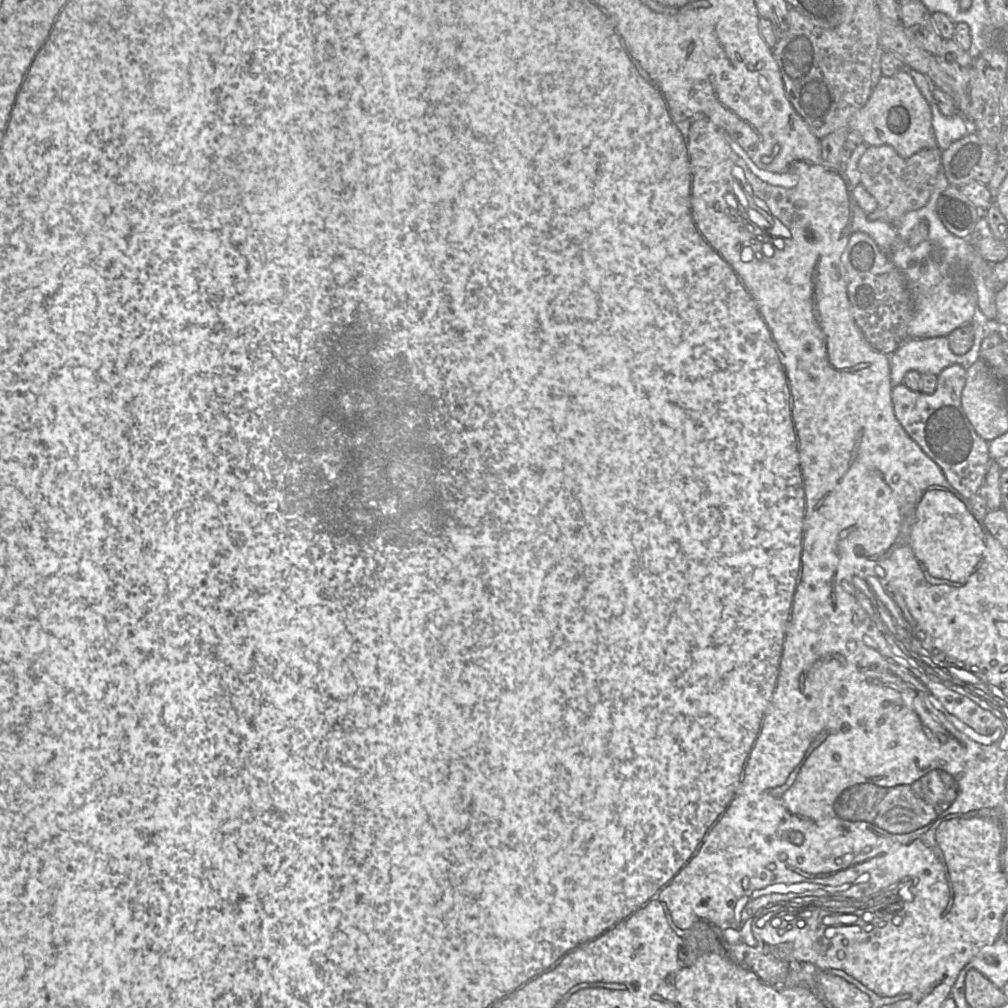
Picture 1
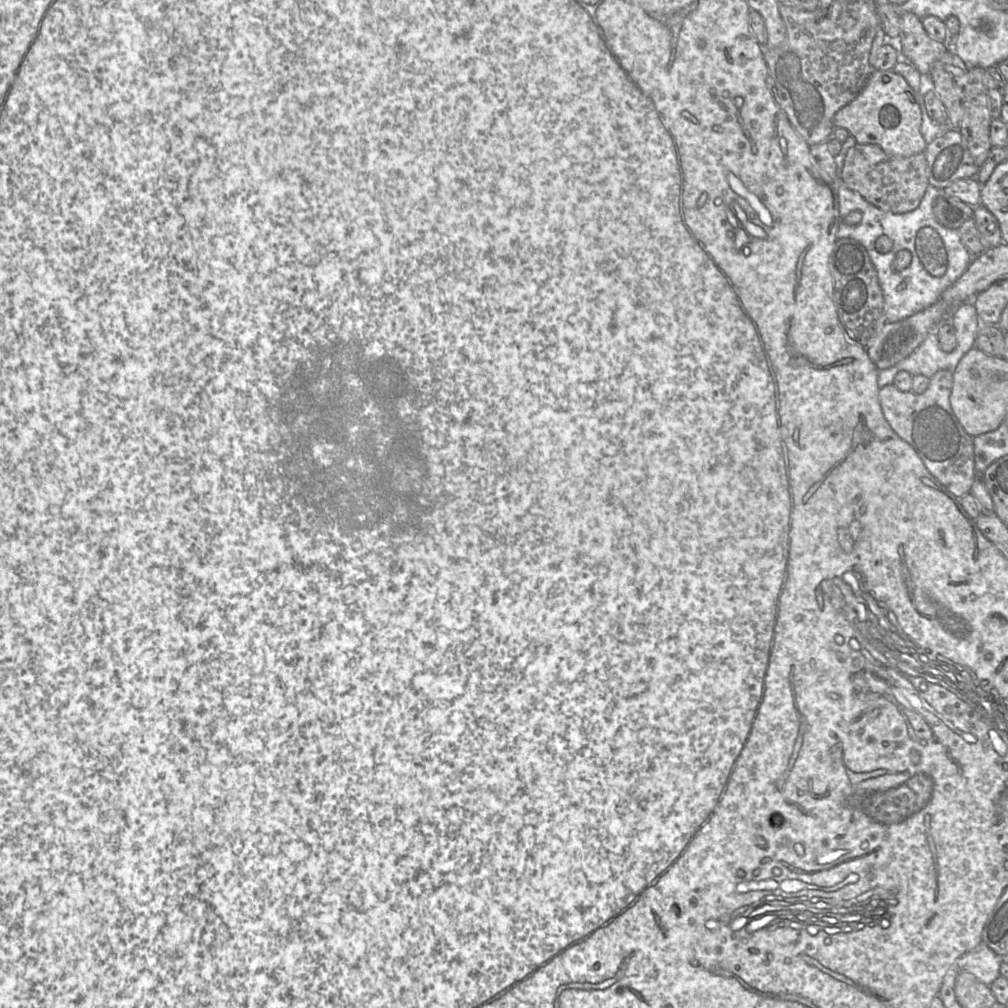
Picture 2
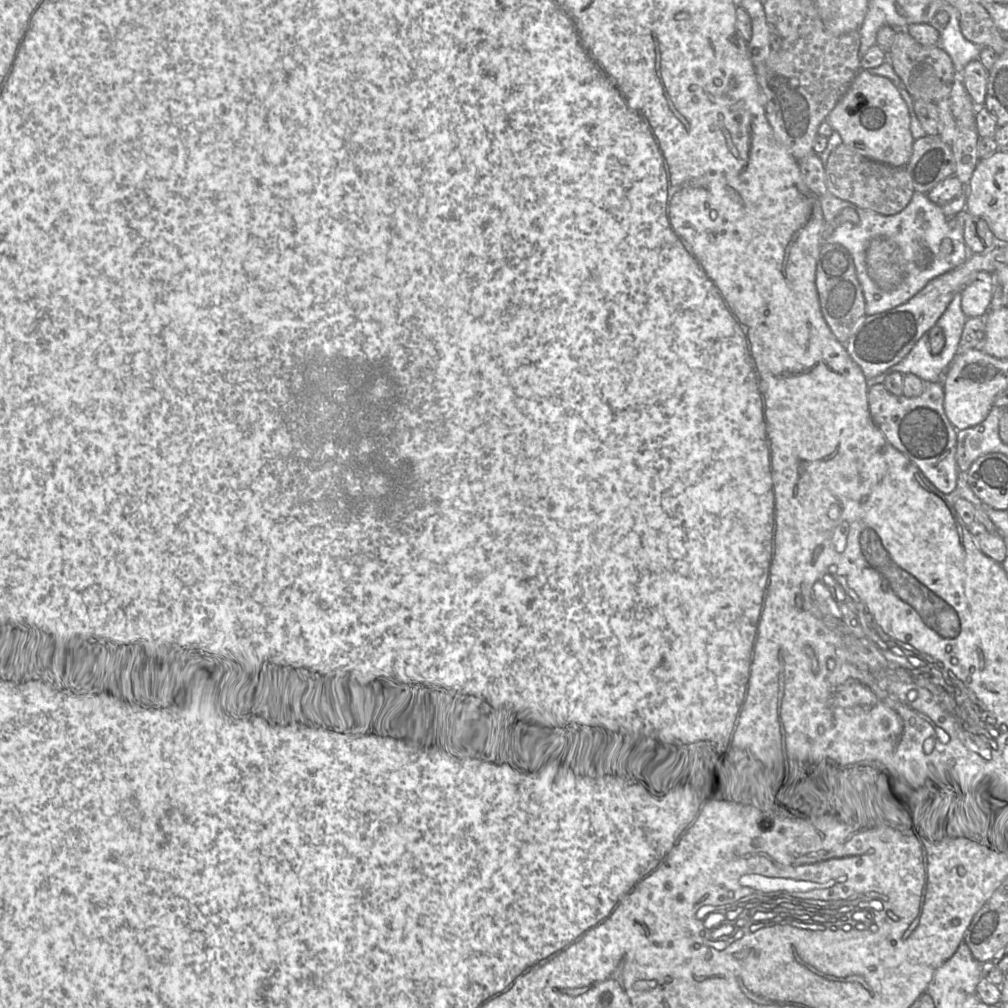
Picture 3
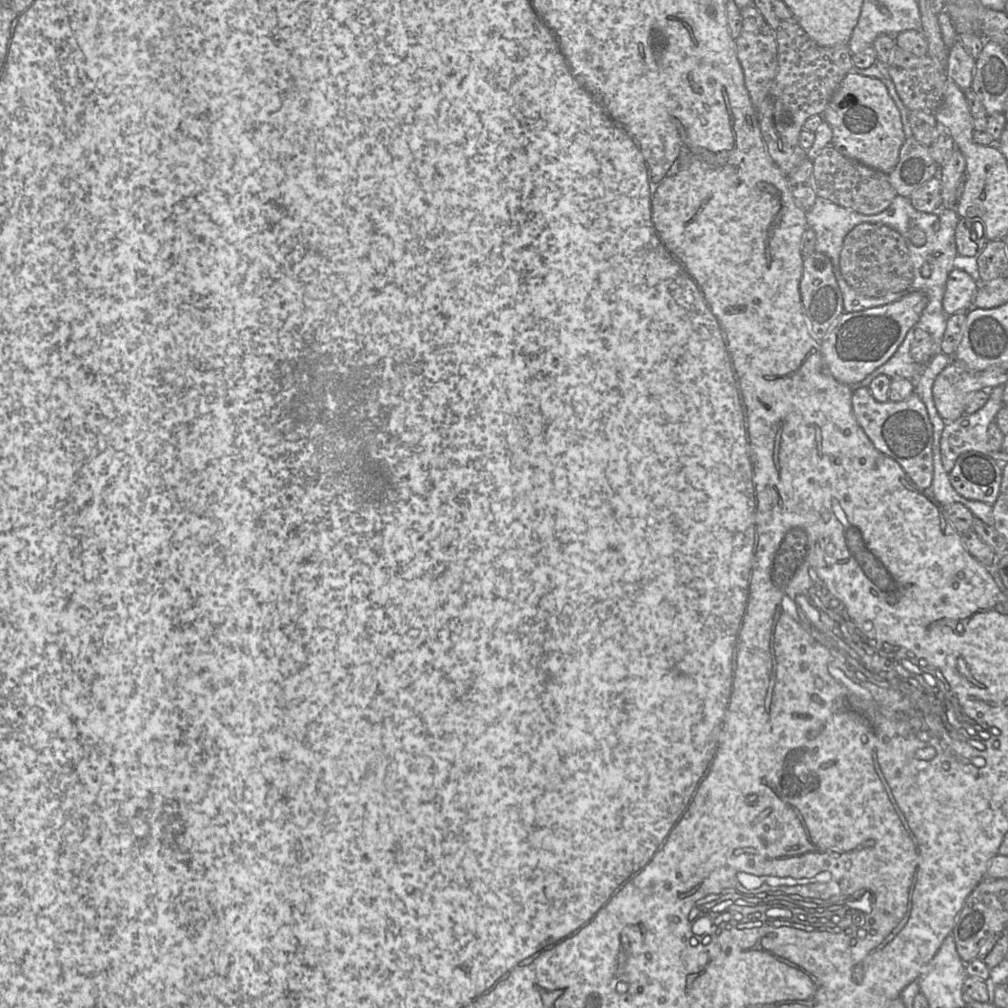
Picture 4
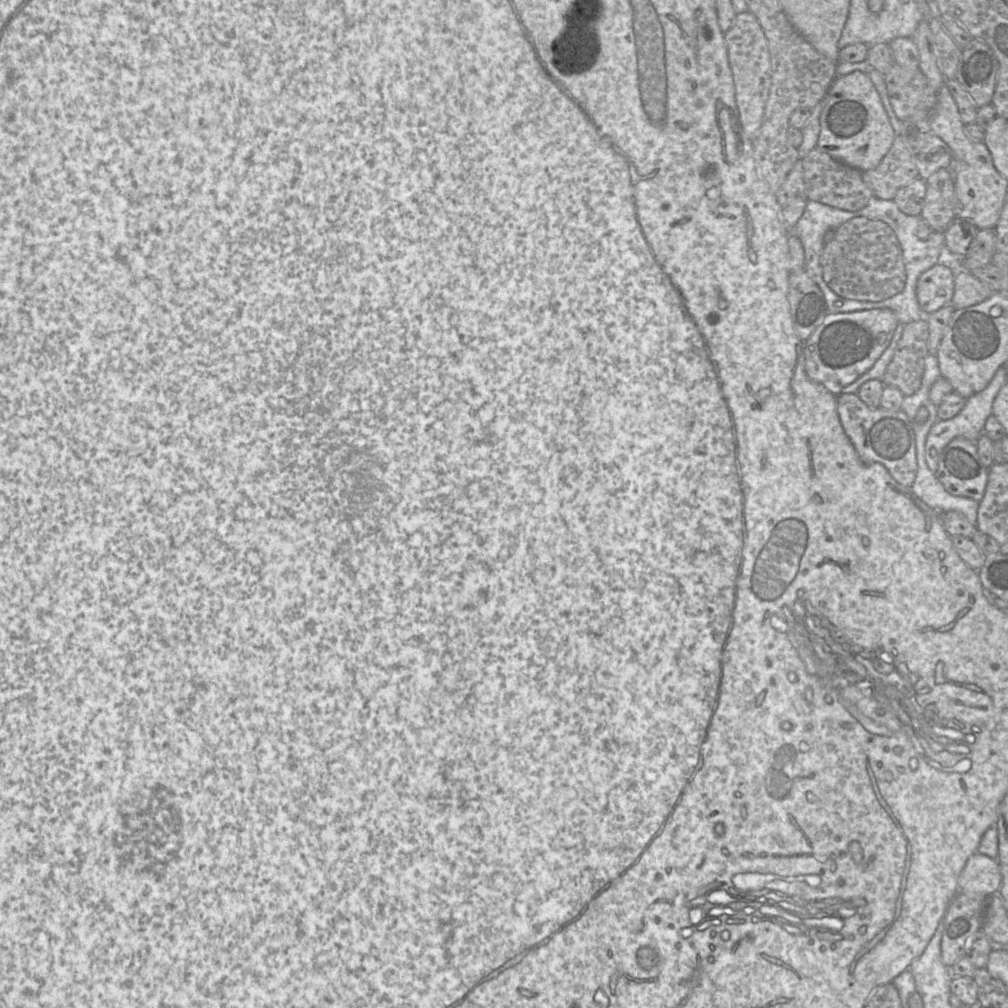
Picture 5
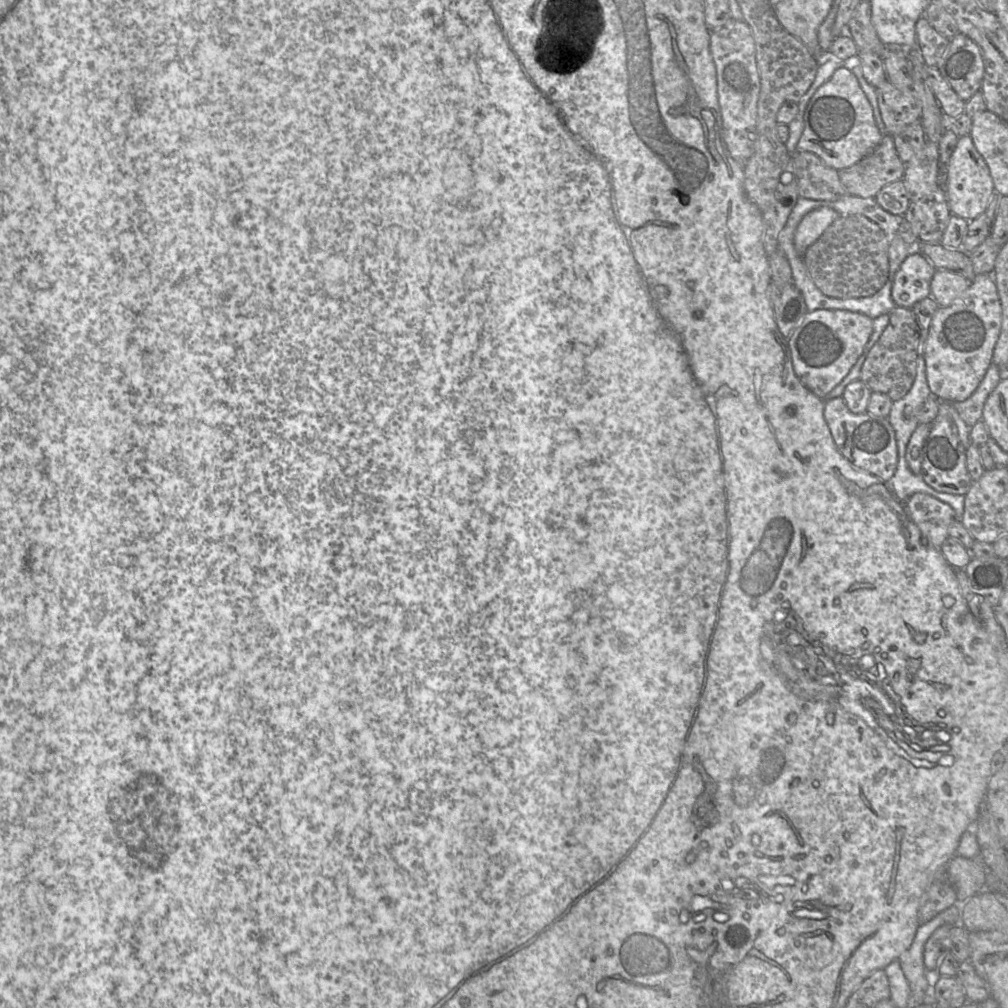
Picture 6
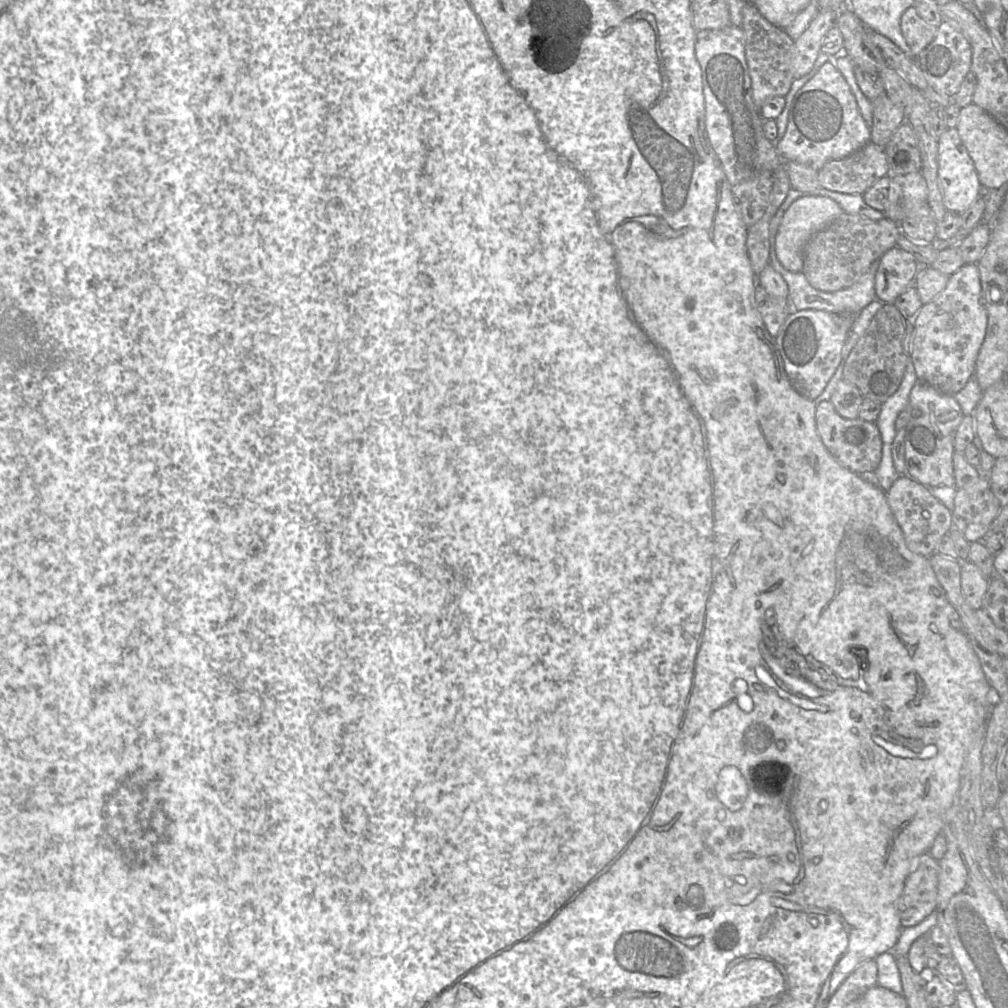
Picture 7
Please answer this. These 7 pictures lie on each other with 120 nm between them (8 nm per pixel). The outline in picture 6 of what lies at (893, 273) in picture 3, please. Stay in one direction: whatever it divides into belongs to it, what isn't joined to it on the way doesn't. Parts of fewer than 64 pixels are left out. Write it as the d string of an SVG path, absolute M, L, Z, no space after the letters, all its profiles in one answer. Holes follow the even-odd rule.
M863 215L839 216L821 237L808 247L803 259L818 289L835 298L876 294L889 280L889 247L886 233Z

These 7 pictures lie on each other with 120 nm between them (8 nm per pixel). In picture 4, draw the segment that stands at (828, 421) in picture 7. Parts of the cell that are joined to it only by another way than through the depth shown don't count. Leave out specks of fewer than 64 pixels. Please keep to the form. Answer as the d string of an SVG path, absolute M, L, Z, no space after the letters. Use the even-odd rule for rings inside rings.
M868 386L857 388L852 393L852 408L858 424L862 427L874 446L897 461L911 480L922 489L930 489L934 474L933 425L929 419L925 404L915 393L900 402L878 402L871 394Z

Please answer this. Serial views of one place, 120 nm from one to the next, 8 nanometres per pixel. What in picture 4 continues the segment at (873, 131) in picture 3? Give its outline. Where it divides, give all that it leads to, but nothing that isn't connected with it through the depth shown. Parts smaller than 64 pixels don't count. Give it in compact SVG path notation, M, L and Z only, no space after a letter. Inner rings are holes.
M848 73L822 113L832 129L830 146L842 155L889 174L906 140L901 113L885 84L877 78Z

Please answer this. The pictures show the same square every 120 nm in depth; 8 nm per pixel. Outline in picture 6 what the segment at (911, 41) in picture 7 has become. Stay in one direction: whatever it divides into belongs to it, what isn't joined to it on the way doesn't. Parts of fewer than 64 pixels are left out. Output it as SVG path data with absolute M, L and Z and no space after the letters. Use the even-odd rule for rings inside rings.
M926 17L918 19L916 37L925 63L936 67L947 49L949 39L933 28Z

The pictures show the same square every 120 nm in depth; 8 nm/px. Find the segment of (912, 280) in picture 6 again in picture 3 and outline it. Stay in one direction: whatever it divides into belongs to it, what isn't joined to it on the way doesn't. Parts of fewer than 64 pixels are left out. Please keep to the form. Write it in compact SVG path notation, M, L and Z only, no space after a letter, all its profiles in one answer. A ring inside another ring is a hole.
M985 271L979 272L974 279L960 292L961 307L968 318L983 318L990 310L993 296L993 284L991 274Z

